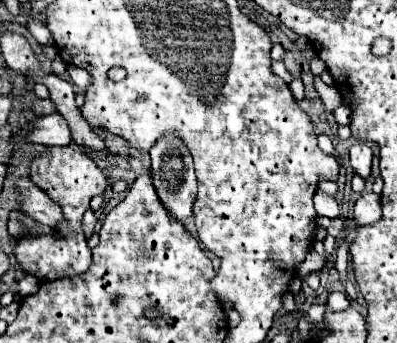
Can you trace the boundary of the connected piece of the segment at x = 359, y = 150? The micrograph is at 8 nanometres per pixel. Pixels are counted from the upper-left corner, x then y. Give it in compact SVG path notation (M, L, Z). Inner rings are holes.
M356 143L350 149L350 163L354 173L358 173L360 177L368 179L370 175L370 165L372 165L372 149L366 143Z

